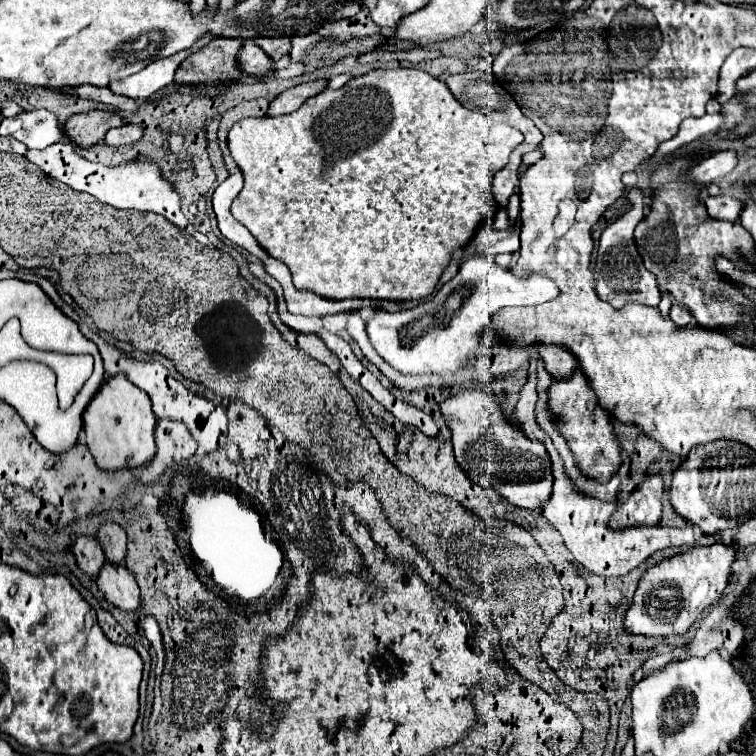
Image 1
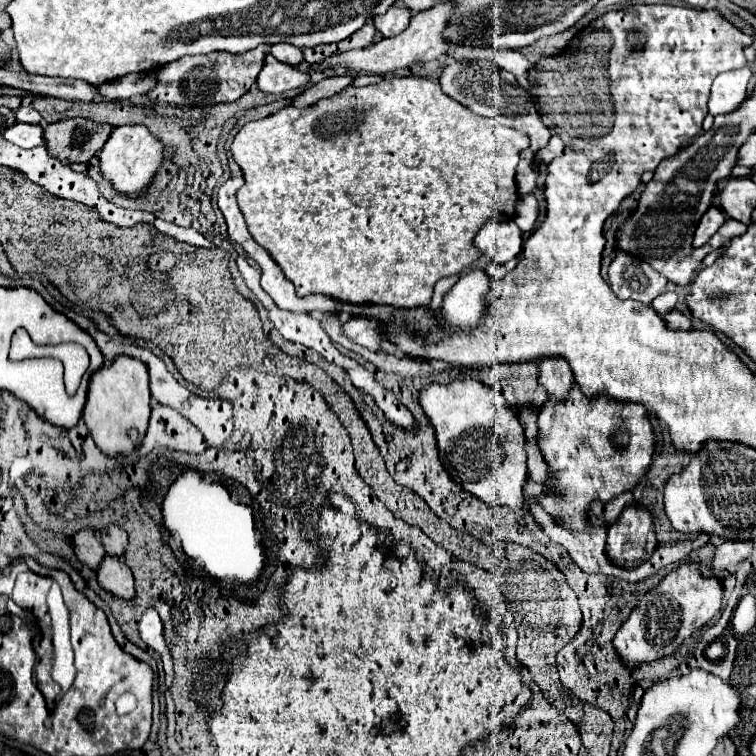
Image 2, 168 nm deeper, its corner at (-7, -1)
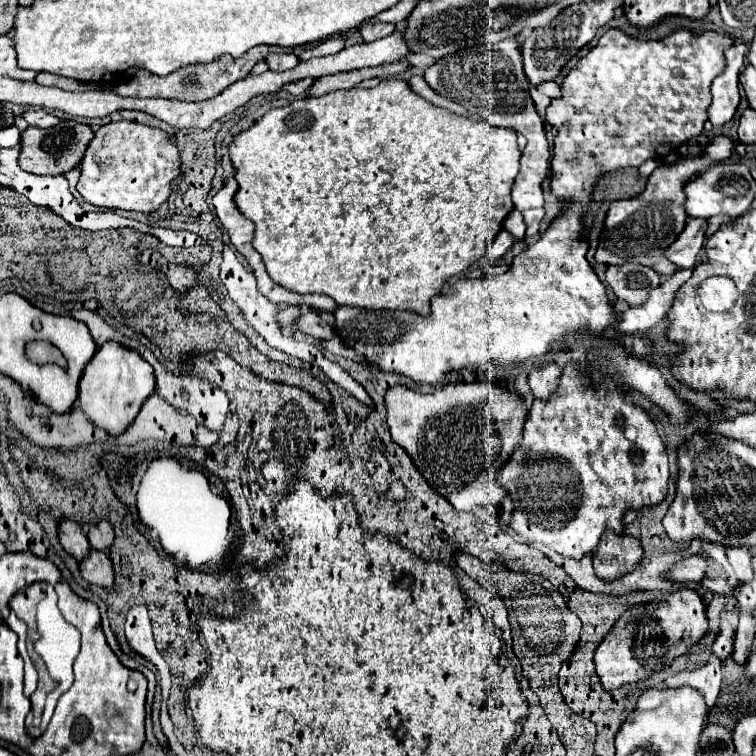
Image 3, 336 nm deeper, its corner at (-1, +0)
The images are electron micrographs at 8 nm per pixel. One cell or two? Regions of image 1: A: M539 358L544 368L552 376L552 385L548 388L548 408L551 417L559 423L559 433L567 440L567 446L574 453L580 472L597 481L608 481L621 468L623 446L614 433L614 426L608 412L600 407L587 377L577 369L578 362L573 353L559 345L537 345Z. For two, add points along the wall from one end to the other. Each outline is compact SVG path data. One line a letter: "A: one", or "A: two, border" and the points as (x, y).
A: two, border (576, 368), (566, 379), (555, 379), (553, 381)

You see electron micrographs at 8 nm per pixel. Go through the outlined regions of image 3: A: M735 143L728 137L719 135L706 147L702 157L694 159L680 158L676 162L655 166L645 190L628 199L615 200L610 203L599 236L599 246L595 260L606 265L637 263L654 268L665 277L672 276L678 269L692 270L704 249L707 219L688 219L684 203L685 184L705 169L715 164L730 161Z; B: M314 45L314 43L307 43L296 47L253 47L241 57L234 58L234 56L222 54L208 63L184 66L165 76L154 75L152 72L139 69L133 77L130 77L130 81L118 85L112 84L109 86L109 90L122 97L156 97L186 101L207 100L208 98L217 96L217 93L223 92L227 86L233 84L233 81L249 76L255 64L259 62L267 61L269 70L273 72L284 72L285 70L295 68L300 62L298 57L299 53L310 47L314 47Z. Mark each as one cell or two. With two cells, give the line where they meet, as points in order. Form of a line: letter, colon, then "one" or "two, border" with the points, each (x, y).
A: two, border (687, 218), (682, 230), (662, 251), (663, 255), (677, 269)
B: two, border (297, 55), (295, 53), (278, 52), (271, 54), (266, 60)

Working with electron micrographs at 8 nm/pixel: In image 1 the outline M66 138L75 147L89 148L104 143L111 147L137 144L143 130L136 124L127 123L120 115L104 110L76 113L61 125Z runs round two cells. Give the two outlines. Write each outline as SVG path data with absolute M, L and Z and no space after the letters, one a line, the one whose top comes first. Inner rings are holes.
M93 110L88 113L76 113L69 116L63 125L64 133L75 147L89 148L103 143L108 130L124 124L120 115L104 110Z
M125 122L124 124L117 126L117 128L108 130L103 143L111 147L133 145L137 144L142 138L142 134L143 130L140 126Z

